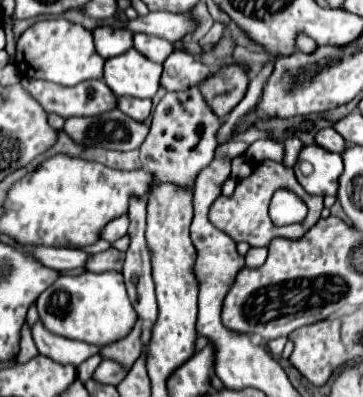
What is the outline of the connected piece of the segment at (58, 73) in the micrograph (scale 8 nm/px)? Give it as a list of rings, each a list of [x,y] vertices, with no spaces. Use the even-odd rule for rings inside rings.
[[[66,19],[38,21],[18,39],[16,67],[22,77],[44,79],[58,85],[76,85],[86,79],[102,79],[104,59],[94,49],[92,33]]]

